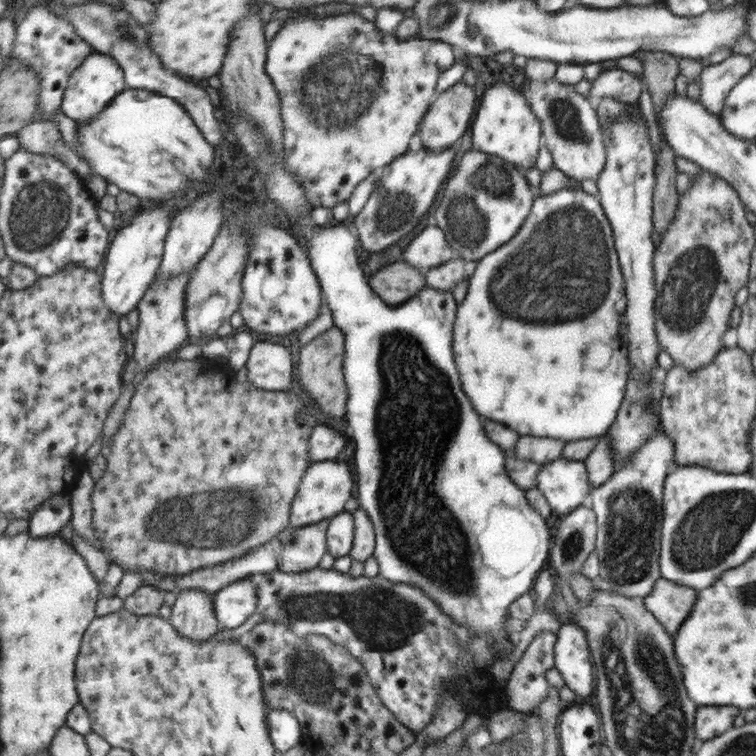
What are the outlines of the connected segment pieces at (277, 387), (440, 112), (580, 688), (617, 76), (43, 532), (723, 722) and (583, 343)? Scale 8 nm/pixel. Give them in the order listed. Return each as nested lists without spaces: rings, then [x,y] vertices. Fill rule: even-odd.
[[[259,342],[253,346],[248,364],[248,381],[265,391],[289,391],[293,384],[293,358],[288,344]]]
[[[461,81],[440,91],[423,116],[417,144],[436,152],[453,146],[471,120],[473,102],[473,90]]]
[[[573,622],[560,624],[555,642],[555,665],[564,684],[577,694],[587,696],[593,690],[591,660],[585,636]]]
[[[619,68],[601,70],[591,81],[586,97],[592,102],[601,98],[612,98],[626,104],[637,103],[641,83],[636,75]]]
[[[63,493],[49,498],[33,514],[29,522],[29,532],[33,538],[47,538],[61,534],[61,530],[72,521],[72,496]]]
[[[703,706],[697,709],[696,733],[700,742],[706,741],[733,727],[733,720],[741,710],[735,706]]]
[[[530,167],[523,172],[523,175],[529,185],[529,190],[535,195],[528,218],[517,232],[517,238],[513,238],[513,242],[509,242],[509,246],[501,246],[501,250],[493,250],[493,254],[487,254],[485,258],[481,258],[473,273],[466,279],[466,293],[461,300],[461,310],[457,310],[457,334],[453,334],[453,338],[457,338],[457,346],[453,346],[453,350],[457,350],[457,366],[461,366],[461,386],[465,386],[465,394],[469,394],[469,402],[473,402],[473,406],[477,406],[477,414],[481,414],[483,420],[489,419],[498,422],[519,436],[551,438],[565,442],[581,441],[585,438],[601,438],[607,434],[612,422],[616,420],[616,414],[622,405],[628,381],[627,346],[624,342],[625,324],[623,324],[626,300],[618,256],[615,256],[615,252],[613,252],[614,238],[611,238],[609,224],[603,218],[604,210],[601,210],[602,206],[597,204],[597,198],[589,196],[581,188],[539,194],[537,186],[541,180],[541,171]],[[497,264],[501,264],[501,270],[489,282],[489,278],[497,270]],[[557,294],[565,294],[567,300],[551,300],[551,298],[557,298]],[[539,302],[585,302],[585,304],[539,304]]]

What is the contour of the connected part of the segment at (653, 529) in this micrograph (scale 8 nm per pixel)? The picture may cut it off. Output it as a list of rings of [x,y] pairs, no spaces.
[[[659,424],[648,442],[633,454],[632,461],[621,470],[615,470],[590,494],[587,506],[596,515],[598,578],[621,596],[648,596],[660,578],[657,556],[662,523],[661,496],[663,479],[673,466],[673,446]]]

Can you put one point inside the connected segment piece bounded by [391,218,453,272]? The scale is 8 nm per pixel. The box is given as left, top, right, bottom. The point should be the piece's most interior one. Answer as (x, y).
(427, 248)

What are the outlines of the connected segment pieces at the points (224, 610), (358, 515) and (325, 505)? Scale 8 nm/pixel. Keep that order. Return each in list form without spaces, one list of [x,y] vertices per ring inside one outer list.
[[[250,576],[222,588],[214,598],[219,622],[227,628],[239,628],[257,612],[259,588]]]
[[[357,509],[352,514],[353,518],[353,542],[349,549],[351,561],[364,562],[375,552],[376,534],[372,521],[365,511]]]
[[[334,459],[312,463],[304,475],[304,480],[301,481],[299,494],[292,503],[292,529],[332,519],[337,512],[341,512],[345,500],[349,498],[349,488],[351,488],[351,478],[347,466],[341,464],[341,461]]]

